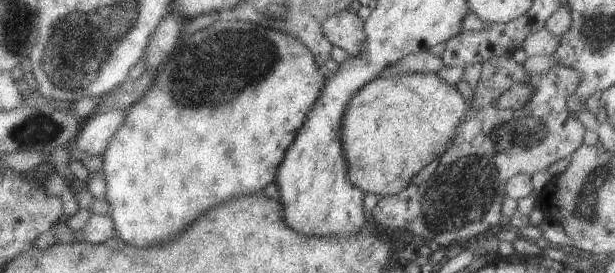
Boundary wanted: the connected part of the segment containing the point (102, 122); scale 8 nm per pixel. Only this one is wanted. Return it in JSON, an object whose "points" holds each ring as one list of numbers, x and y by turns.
{"points":[[128,110,108,111,86,120,83,128,75,135,75,148,87,155,101,157,111,136,125,121]]}

